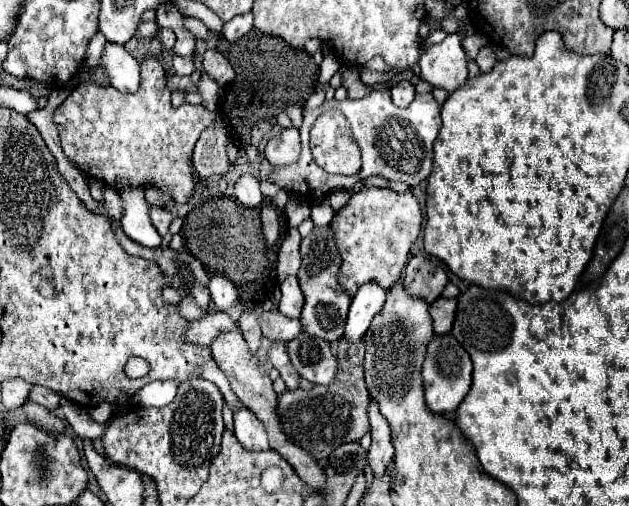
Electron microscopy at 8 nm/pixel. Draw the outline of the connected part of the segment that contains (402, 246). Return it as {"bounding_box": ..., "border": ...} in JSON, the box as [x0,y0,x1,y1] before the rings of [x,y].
{"bounding_box":[331,188,423,296],"border":[[[361,188],[355,192],[347,206],[343,206],[331,220],[331,230],[341,254],[339,282],[345,294],[353,296],[365,282],[375,282],[389,290],[401,278],[409,260],[409,250],[417,240],[423,224],[423,212],[411,192],[397,194],[389,188]]]}

